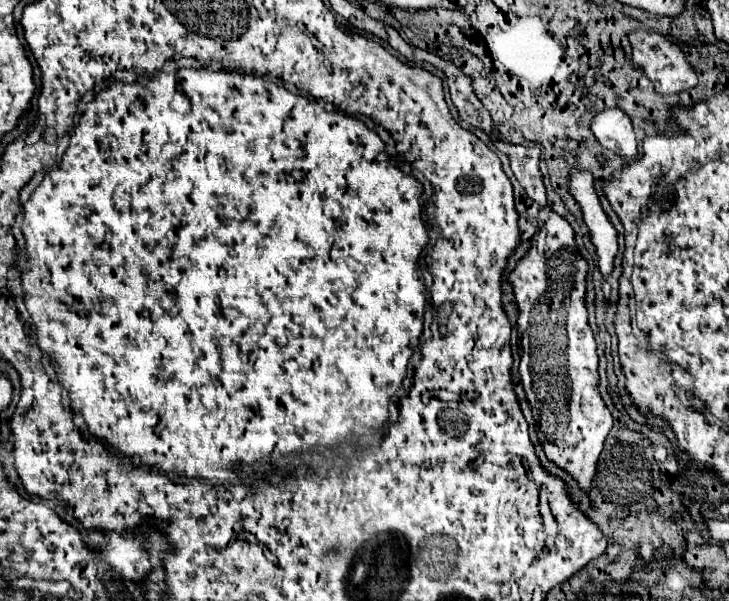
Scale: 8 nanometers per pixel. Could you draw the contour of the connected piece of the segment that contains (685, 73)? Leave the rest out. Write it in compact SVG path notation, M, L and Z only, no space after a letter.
M631 30L631 32L627 32L627 38L633 48L633 54L631 54L633 68L643 70L659 94L663 94L663 96L679 94L681 90L689 90L697 84L695 70L687 62L683 50L677 44L673 44L671 40L667 40L665 36L655 34L655 32L647 32L647 30Z

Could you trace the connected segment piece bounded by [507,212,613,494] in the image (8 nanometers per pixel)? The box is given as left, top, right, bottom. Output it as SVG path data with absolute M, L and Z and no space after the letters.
M549 212L547 222L543 224L545 234L537 234L531 240L529 252L517 262L517 266L509 272L507 280L513 288L513 302L519 310L517 326L521 338L521 362L519 362L519 376L531 406L533 420L537 422L539 442L545 450L547 460L569 472L577 482L579 488L587 494L591 490L591 480L595 476L597 460L603 450L603 442L613 426L611 412L607 410L605 402L597 390L597 346L587 324L587 310L585 310L585 276L587 276L587 262L577 252L575 234L571 224Z

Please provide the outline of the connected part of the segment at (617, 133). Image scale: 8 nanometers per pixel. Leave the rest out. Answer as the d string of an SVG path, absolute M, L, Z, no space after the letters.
M605 108L603 112L597 112L591 120L591 132L607 150L625 158L637 156L635 132L629 116L623 110Z

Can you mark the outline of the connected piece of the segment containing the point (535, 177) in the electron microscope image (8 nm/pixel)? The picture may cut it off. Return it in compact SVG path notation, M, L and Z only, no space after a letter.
M495 140L497 150L501 150L503 154L507 154L509 162L511 162L511 170L515 174L515 178L519 180L519 184L525 188L527 196L539 204L543 204L543 208L547 208L545 204L545 186L541 180L541 172L539 172L539 148L527 148L527 146L513 146L509 142L503 140Z

